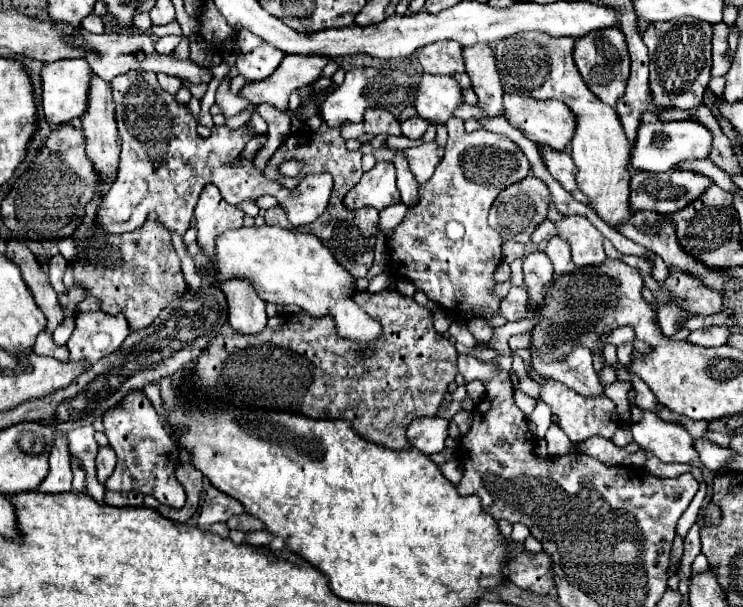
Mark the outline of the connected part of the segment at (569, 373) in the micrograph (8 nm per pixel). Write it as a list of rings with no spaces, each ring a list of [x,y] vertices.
[[[576,348],[568,356],[568,360],[556,364],[544,364],[540,358],[532,356],[532,364],[538,374],[552,380],[560,380],[584,396],[604,394],[604,388],[600,386],[598,374],[594,370],[592,352],[588,348]]]

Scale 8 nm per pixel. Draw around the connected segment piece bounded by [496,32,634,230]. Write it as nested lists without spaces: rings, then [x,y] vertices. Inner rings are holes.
[[[526,32],[522,40],[502,40],[496,46],[496,64],[502,80],[518,94],[536,100],[560,100],[576,112],[576,134],[572,140],[572,158],[578,174],[576,184],[588,196],[588,206],[614,230],[620,230],[624,222],[634,216],[628,204],[630,194],[630,172],[628,172],[628,148],[632,144],[624,136],[616,110],[596,98],[584,84],[574,64],[572,38],[552,38],[544,32]]]

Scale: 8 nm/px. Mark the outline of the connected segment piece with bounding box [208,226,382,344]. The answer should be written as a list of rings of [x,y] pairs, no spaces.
[[[278,226],[262,228],[238,228],[228,230],[216,240],[216,266],[210,266],[214,284],[234,276],[248,278],[258,296],[264,302],[274,304],[296,304],[310,316],[332,316],[336,322],[336,334],[342,340],[352,340],[356,344],[370,344],[382,336],[382,324],[368,316],[356,302],[356,278],[344,270],[332,252],[320,244],[320,238],[310,232],[292,232]]]

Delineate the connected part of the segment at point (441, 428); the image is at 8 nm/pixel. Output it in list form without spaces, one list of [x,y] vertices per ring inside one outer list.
[[[416,418],[408,426],[408,442],[424,454],[444,450],[448,438],[448,420],[444,418]]]

